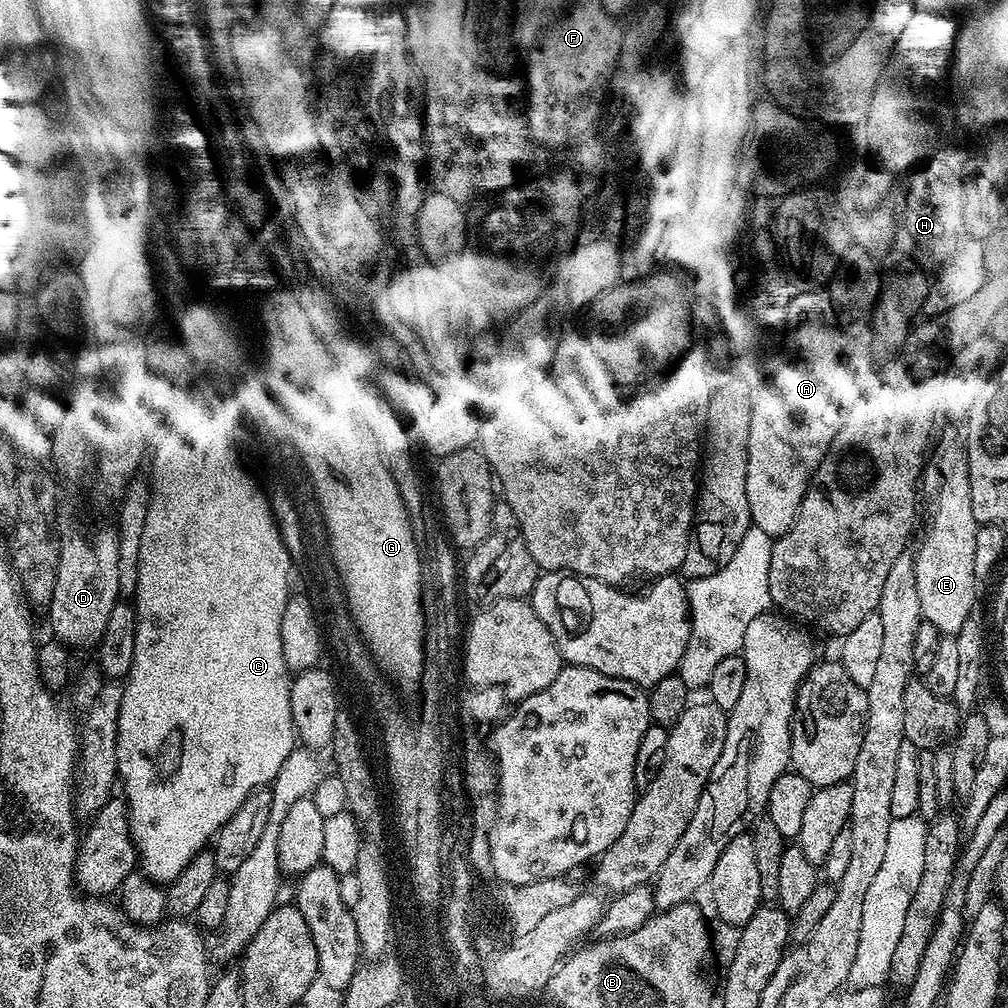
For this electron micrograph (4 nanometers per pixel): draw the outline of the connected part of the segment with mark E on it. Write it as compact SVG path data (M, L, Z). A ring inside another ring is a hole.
M944 444L934 456L935 452L926 468L926 484L928 480L929 486L936 488L936 497L932 500L932 517L928 520L928 533L920 549L914 552L918 600L921 617L927 623L929 620L937 633L955 638L964 623L974 616L972 607L976 604L978 583L974 570L974 542L978 525L974 518L974 506L970 502L965 449L961 445L959 448L956 444Z

